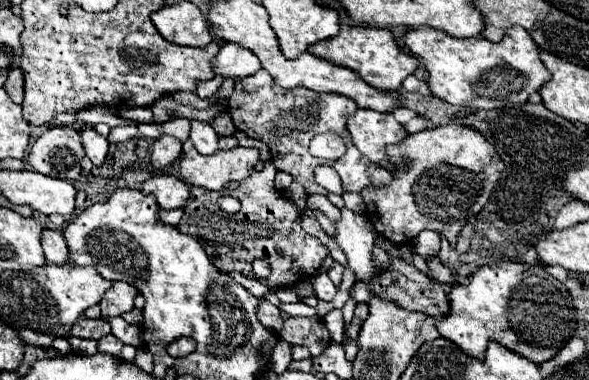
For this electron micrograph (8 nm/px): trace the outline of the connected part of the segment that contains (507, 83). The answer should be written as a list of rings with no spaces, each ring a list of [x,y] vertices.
[[[423,26],[405,34],[405,46],[413,56],[423,60],[423,66],[429,72],[429,90],[433,96],[475,110],[493,110],[503,104],[527,102],[527,98],[551,78],[539,58],[537,44],[525,28],[509,28],[503,40],[493,44],[481,36],[451,38],[445,32]]]

